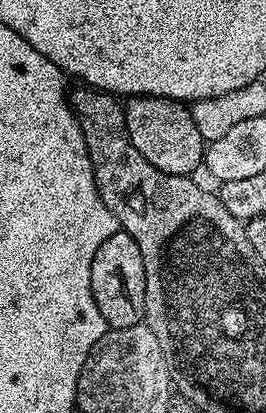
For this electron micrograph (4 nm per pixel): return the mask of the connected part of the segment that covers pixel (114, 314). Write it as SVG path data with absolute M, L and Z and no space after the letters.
M120 229L112 233L112 237L108 237L108 241L96 249L96 257L92 257L90 288L96 301L96 311L104 317L107 328L131 327L143 322L146 314L144 257L140 257L140 245L136 245L126 231Z

